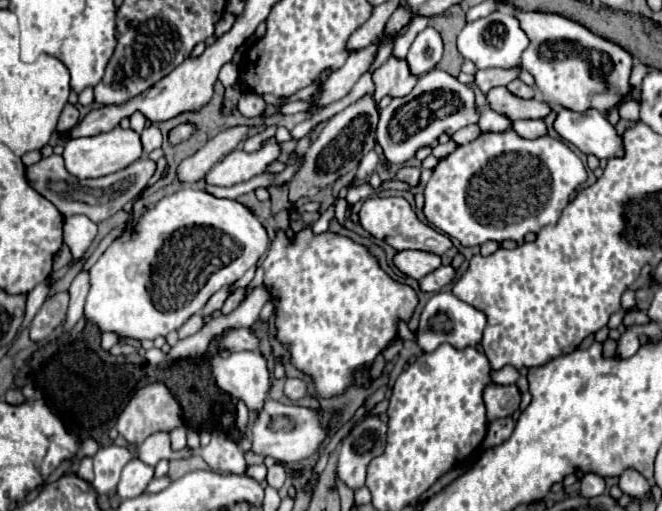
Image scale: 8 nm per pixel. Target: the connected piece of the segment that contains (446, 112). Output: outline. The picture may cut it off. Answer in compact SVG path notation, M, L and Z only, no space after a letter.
M431 70L417 78L417 86L411 94L393 98L393 102L381 112L377 124L377 144L383 148L389 162L403 164L415 156L417 148L433 144L441 134L453 134L463 126L477 124L479 116L481 112L475 106L475 94L469 86L461 84L443 70Z

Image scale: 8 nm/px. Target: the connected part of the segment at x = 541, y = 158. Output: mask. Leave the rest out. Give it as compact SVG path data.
M509 130L509 132L503 132L503 134L481 134L477 140L469 142L469 144L463 144L463 146L457 146L455 152L451 152L447 158L439 160L439 164L435 166L433 170L433 176L425 188L425 204L423 204L423 214L425 218L435 224L441 232L445 232L447 236L451 238L457 238L463 246L481 246L483 242L487 240L495 240L495 242L503 242L503 240L515 240L515 242L521 242L525 238L525 234L529 232L537 232L545 226L553 226L557 224L559 216L561 216L561 210L567 206L569 202L569 196L587 180L587 174L585 174L585 166L583 162L579 160L579 156L575 152L571 152L561 140L555 140L555 138L549 138L549 136L539 136L539 138L521 138L517 132Z

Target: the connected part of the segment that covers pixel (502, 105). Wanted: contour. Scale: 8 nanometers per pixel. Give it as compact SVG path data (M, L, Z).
M505 86L491 88L487 92L487 102L489 102L489 108L509 116L511 120L519 120L519 118L543 118L549 112L549 106L545 102L539 102L535 98L521 100L519 96L513 96Z

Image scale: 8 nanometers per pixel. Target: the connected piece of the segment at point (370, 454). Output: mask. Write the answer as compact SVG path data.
M377 416L365 418L343 440L337 460L337 478L351 490L365 486L367 466L373 458L381 456L387 444L387 424Z

